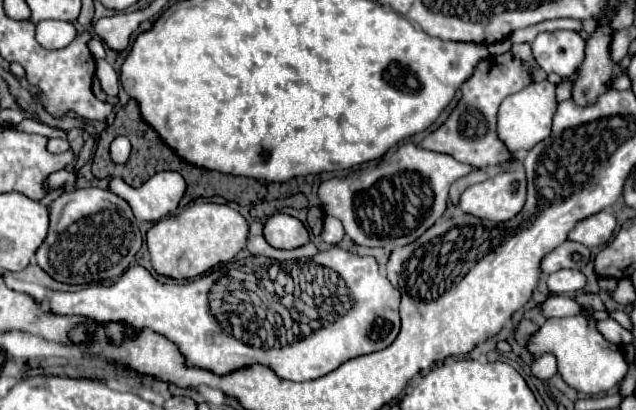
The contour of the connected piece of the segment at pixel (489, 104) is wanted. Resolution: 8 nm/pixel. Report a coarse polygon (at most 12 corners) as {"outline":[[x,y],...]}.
{"outline":[[514,45],[462,99],[428,151],[478,169],[512,153],[496,137],[500,103],[532,83],[530,45]]}

